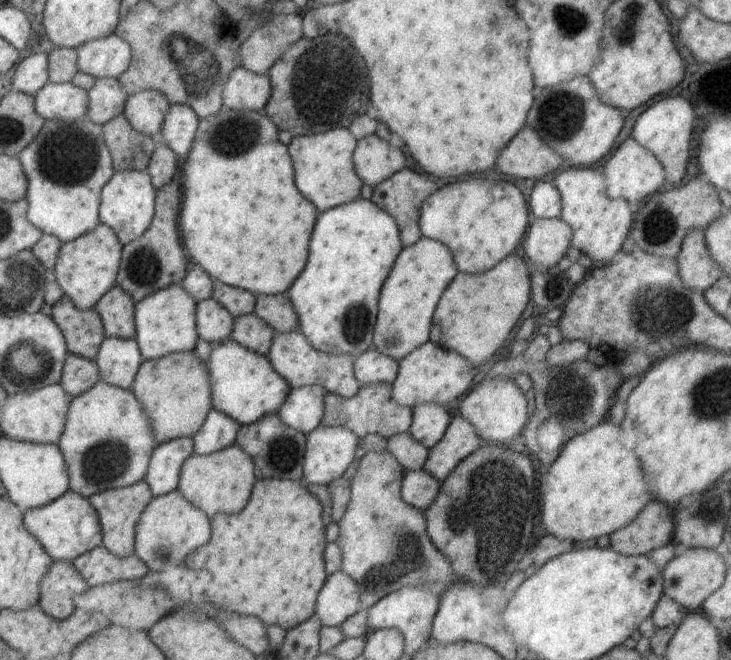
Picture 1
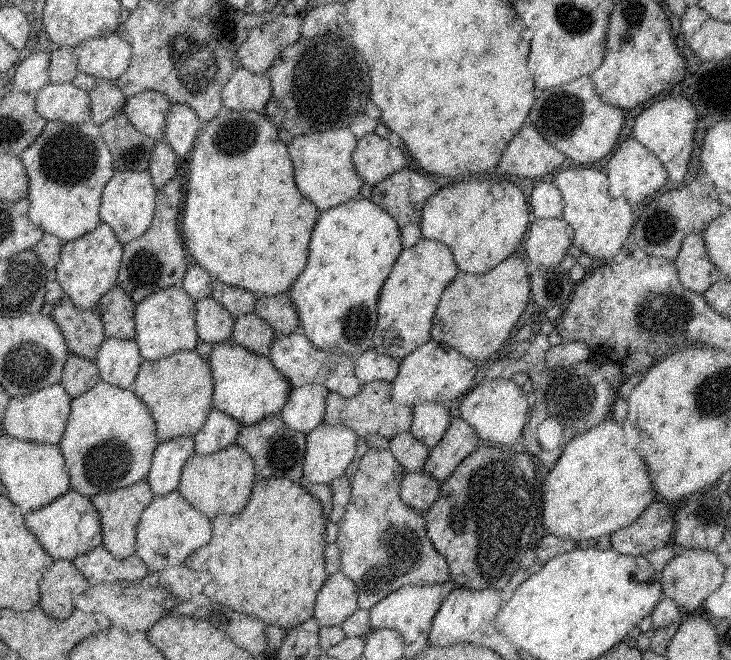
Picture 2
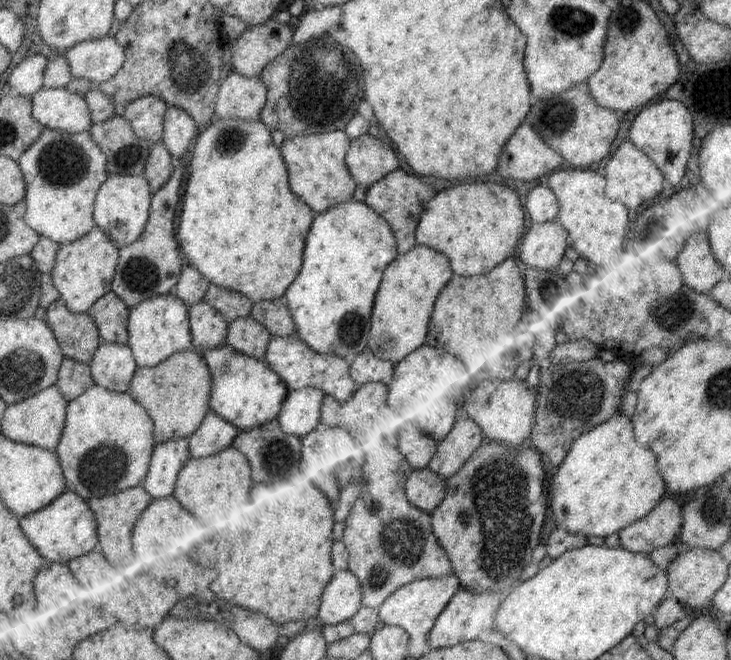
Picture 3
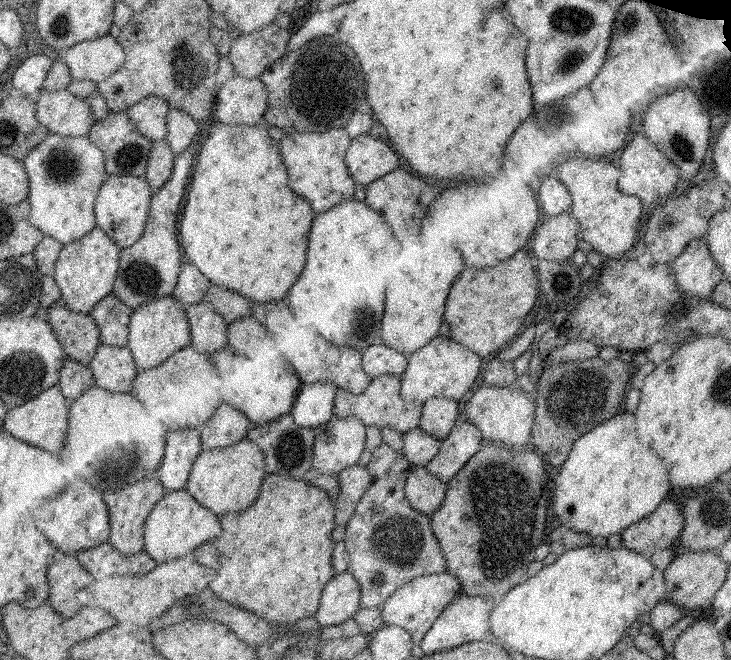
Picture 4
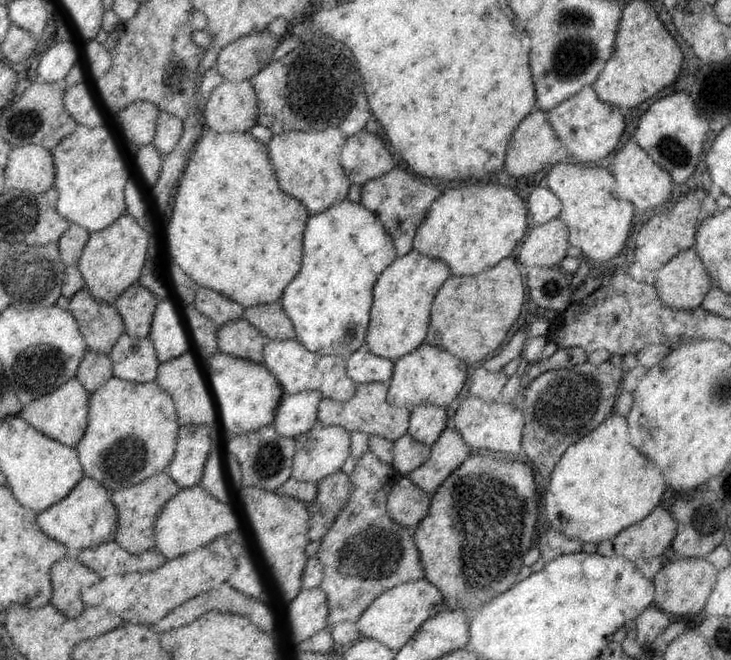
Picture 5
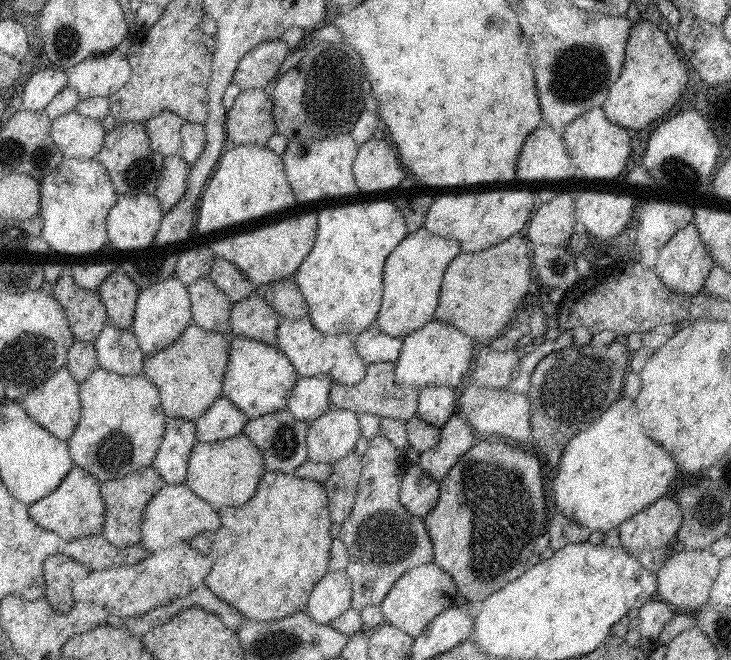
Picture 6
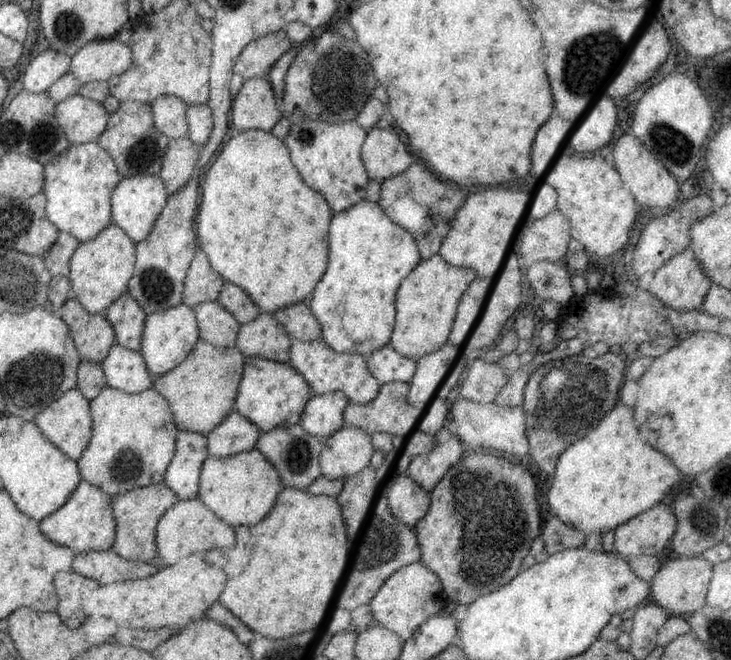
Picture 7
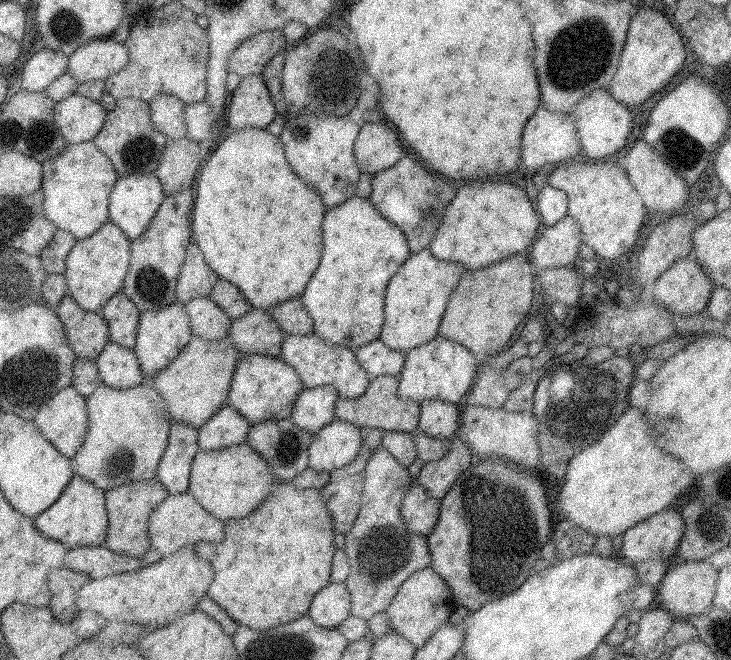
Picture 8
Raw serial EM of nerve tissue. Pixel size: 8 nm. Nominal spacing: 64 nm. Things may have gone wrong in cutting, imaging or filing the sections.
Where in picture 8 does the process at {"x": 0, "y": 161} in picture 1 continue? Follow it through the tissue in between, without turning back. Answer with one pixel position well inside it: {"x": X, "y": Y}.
{"x": 15, "y": 174}

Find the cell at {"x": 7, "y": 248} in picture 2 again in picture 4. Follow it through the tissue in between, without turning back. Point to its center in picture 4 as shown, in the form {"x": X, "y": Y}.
{"x": 1, "y": 230}

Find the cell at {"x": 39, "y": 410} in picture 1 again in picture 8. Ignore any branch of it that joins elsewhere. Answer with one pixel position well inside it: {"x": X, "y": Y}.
{"x": 64, "y": 420}

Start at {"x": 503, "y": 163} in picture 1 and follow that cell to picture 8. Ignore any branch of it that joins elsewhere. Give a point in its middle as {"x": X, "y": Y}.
{"x": 549, "y": 137}

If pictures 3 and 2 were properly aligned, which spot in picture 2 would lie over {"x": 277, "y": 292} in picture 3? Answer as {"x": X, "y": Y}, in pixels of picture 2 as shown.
{"x": 283, "y": 288}

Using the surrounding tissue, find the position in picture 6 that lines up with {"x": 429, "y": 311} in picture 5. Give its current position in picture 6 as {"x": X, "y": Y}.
{"x": 438, "y": 288}

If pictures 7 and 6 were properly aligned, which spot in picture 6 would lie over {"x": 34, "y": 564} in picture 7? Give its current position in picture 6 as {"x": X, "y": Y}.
{"x": 26, "y": 550}

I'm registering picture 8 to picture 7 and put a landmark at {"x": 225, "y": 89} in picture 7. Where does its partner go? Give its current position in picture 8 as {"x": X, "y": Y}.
{"x": 221, "y": 87}

